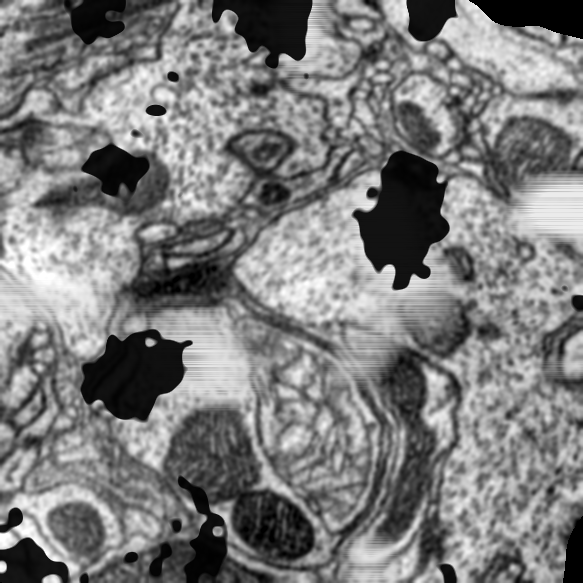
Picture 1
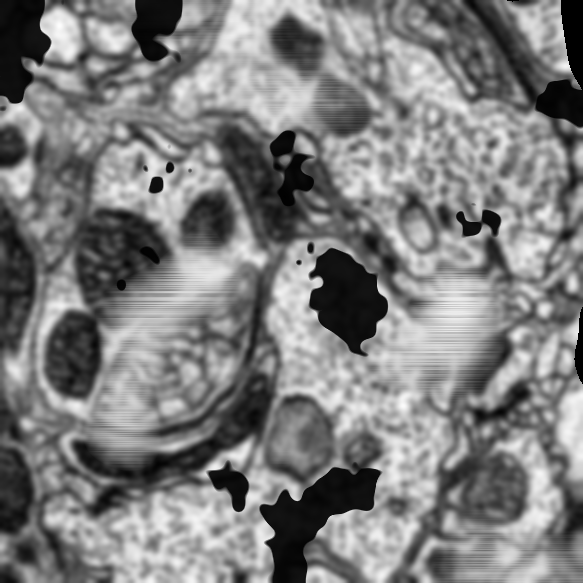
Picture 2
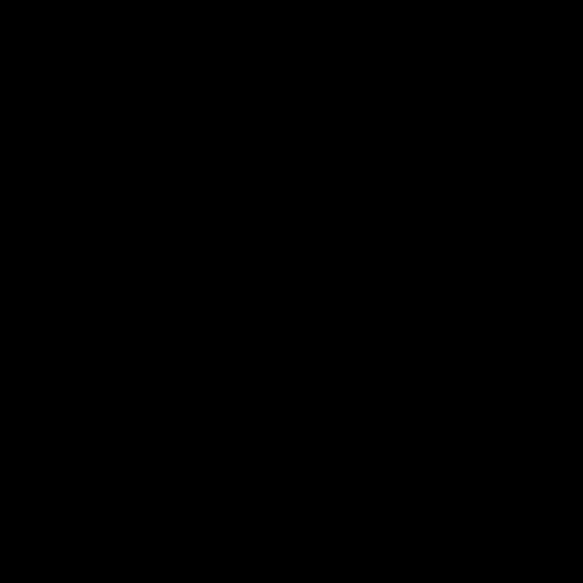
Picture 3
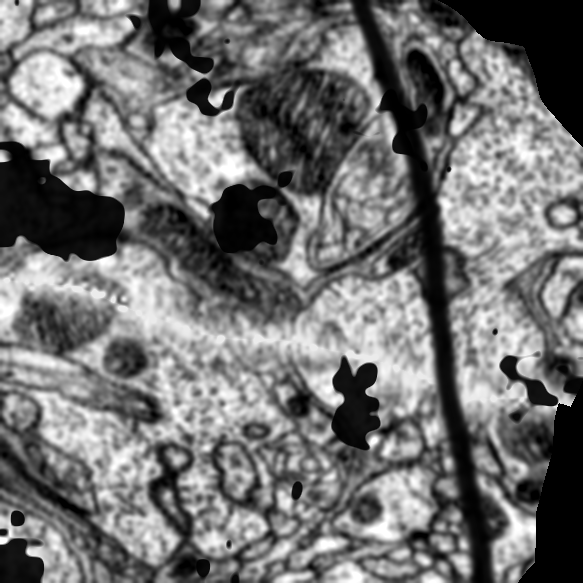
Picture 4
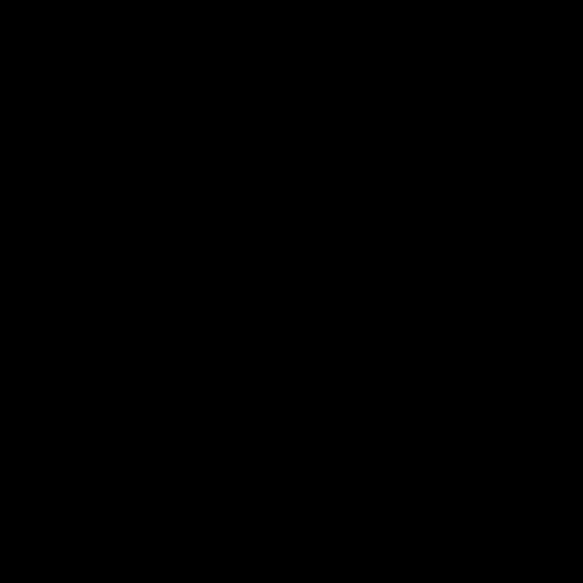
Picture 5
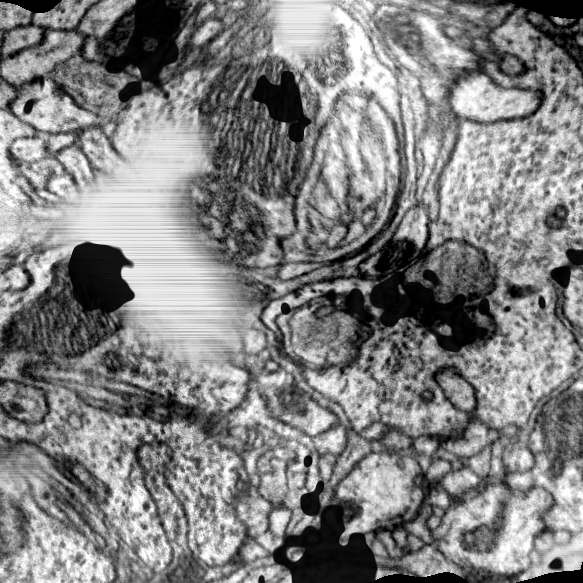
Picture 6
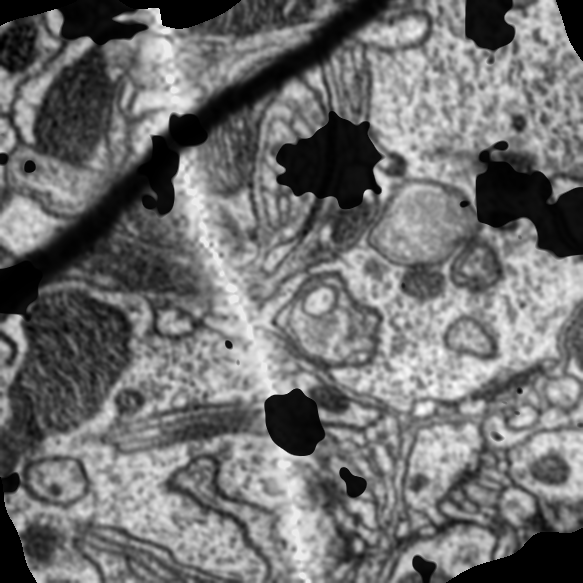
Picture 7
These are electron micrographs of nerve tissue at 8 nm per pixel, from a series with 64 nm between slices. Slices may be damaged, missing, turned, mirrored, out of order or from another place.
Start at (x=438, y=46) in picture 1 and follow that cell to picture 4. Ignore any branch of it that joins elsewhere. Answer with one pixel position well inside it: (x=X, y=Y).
(x=381, y=568)

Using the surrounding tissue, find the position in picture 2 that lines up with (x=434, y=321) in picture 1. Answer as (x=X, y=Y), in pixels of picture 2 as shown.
(x=301, y=434)

